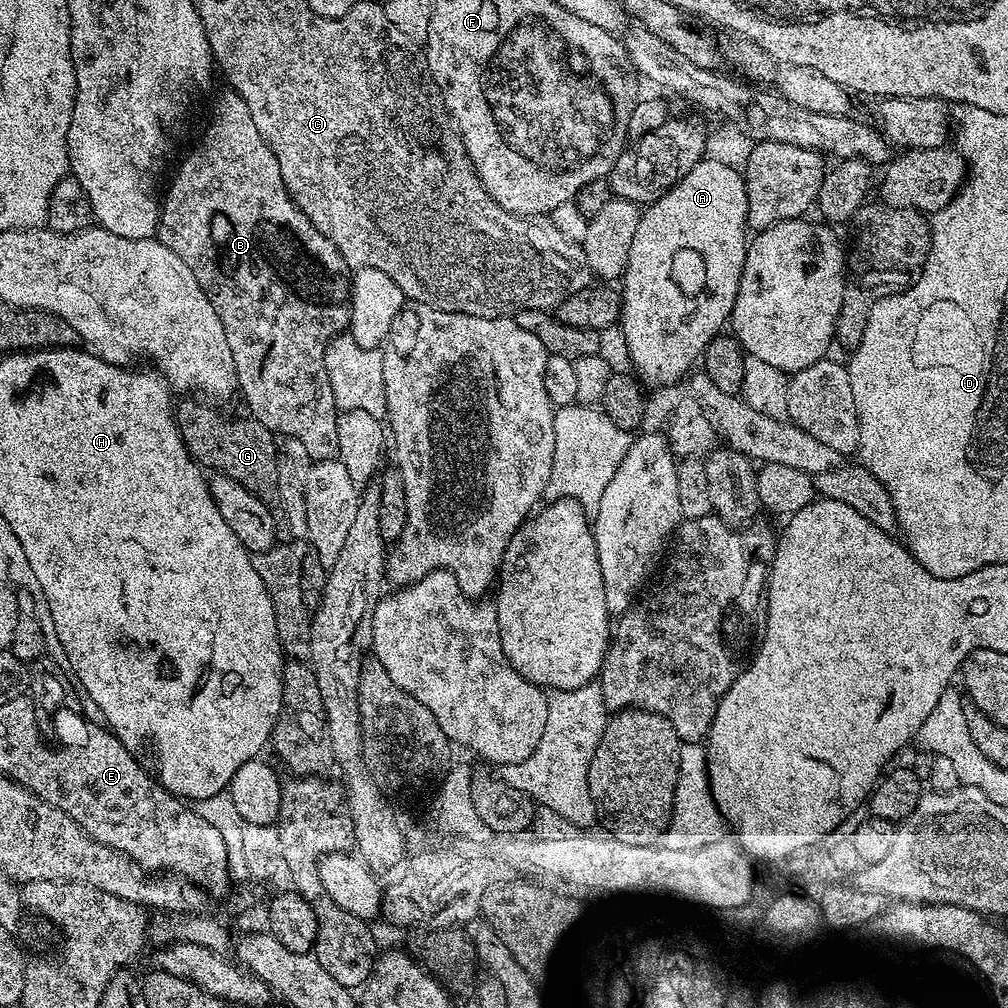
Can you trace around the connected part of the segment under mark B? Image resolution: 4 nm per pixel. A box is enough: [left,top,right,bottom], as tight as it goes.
[156,90,352,461]

